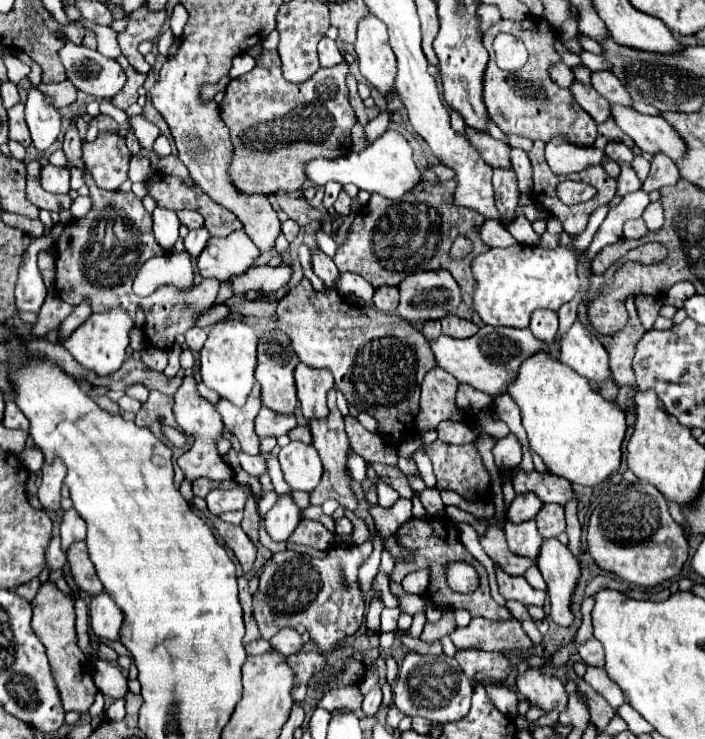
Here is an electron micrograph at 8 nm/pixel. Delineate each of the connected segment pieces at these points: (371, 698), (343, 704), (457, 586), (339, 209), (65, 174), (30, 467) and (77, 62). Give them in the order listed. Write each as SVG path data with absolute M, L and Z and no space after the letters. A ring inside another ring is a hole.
M376 686L362 700L362 712L366 714L366 718L372 718L380 710L380 704L382 704L382 690L380 686Z
M340 688L340 690L330 690L326 692L318 702L316 702L316 708L326 708L326 710L334 710L334 708L340 708L340 710L360 710L360 700L362 700L362 692L358 688Z
M448 562L444 570L446 582L454 592L472 594L478 588L478 574L468 562Z
M341 190L336 202L334 203L335 211L341 215L341 217L348 216L351 211L352 198L350 198L344 190Z
M52 164L44 166L42 186L54 194L68 194L70 192L70 168L58 168Z
M37 446L25 447L19 454L21 464L30 472L41 470L44 464L44 455Z
M68 42L60 50L60 60L66 68L66 80L74 84L76 90L94 98L112 98L126 84L124 70L116 60L86 46Z

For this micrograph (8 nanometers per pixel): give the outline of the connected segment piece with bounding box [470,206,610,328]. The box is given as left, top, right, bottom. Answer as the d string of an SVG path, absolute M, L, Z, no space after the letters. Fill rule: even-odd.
M608 206L598 208L590 216L586 232L576 236L574 244L546 250L540 246L514 244L508 248L490 248L478 254L472 260L472 278L474 290L470 292L472 310L488 326L510 326L510 328L528 328L530 316L538 308L558 310L562 304L570 302L578 290L576 276L576 252L582 252L590 246L596 230L608 214Z

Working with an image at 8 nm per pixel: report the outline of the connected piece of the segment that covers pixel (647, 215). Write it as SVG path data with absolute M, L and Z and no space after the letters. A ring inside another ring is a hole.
M652 202L652 204L648 204L648 208L644 210L644 214L642 214L642 220L646 222L646 226L650 228L650 230L658 230L658 228L662 228L662 222L664 222L664 216L662 216L662 208L660 208L660 202Z

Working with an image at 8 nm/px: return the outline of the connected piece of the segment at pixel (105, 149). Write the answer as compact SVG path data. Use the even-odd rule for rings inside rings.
M116 132L98 134L96 140L82 144L82 160L88 176L102 190L116 190L128 178L130 152Z

